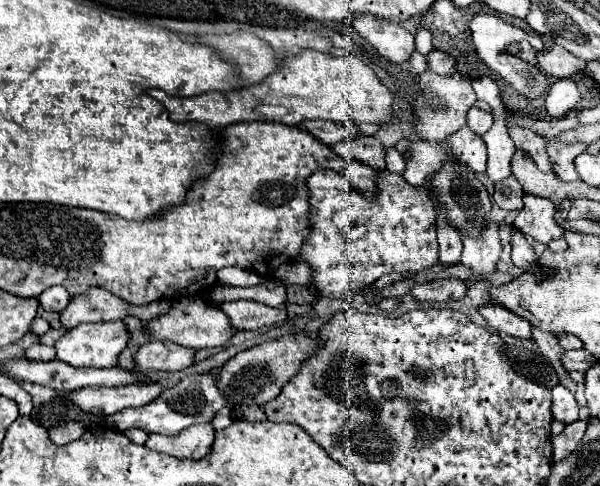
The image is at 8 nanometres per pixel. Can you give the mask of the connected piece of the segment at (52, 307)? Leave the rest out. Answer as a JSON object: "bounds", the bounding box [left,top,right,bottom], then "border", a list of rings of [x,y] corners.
{"bounds":[38,286,70,312],"border":[[[54,286],[42,292],[42,296],[38,296],[38,302],[48,312],[62,312],[70,302],[70,294],[62,286]]]}

